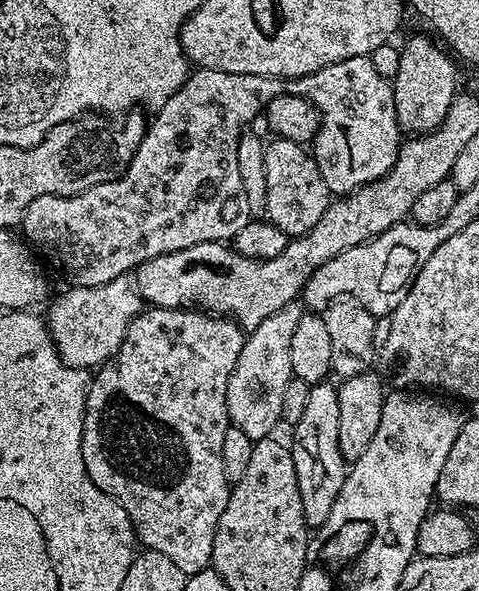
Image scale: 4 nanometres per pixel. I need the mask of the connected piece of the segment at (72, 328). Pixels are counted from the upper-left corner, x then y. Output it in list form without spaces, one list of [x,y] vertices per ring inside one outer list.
[[[130,275],[118,276],[96,288],[71,286],[66,290],[64,296],[56,298],[49,315],[59,355],[72,368],[98,369],[115,355],[129,326],[144,311],[145,301]]]

